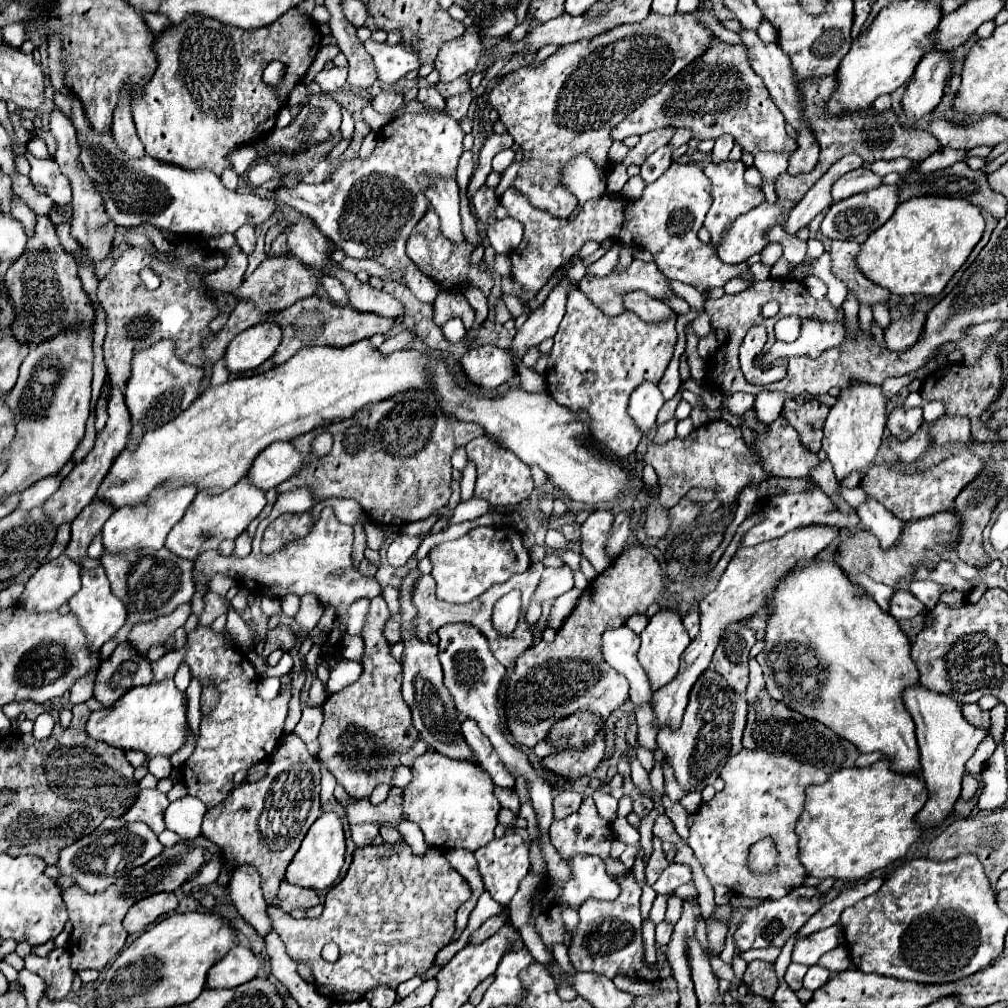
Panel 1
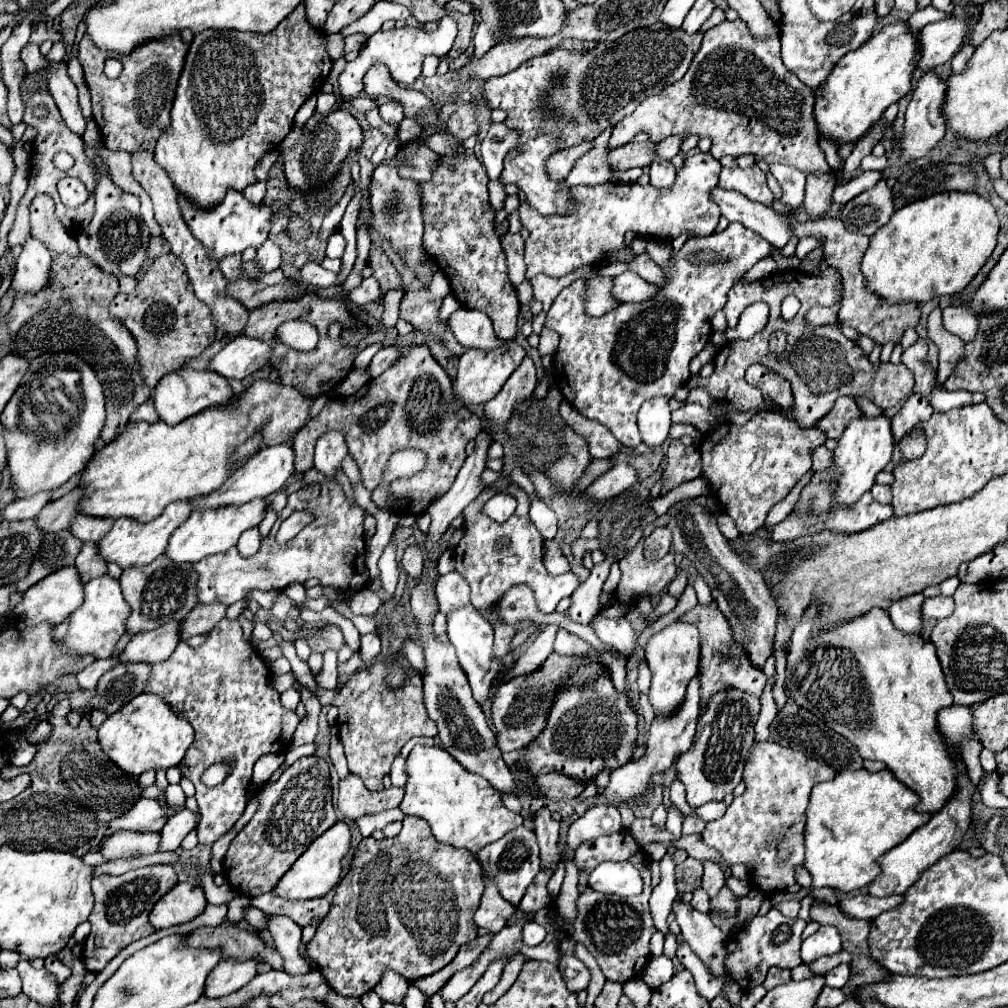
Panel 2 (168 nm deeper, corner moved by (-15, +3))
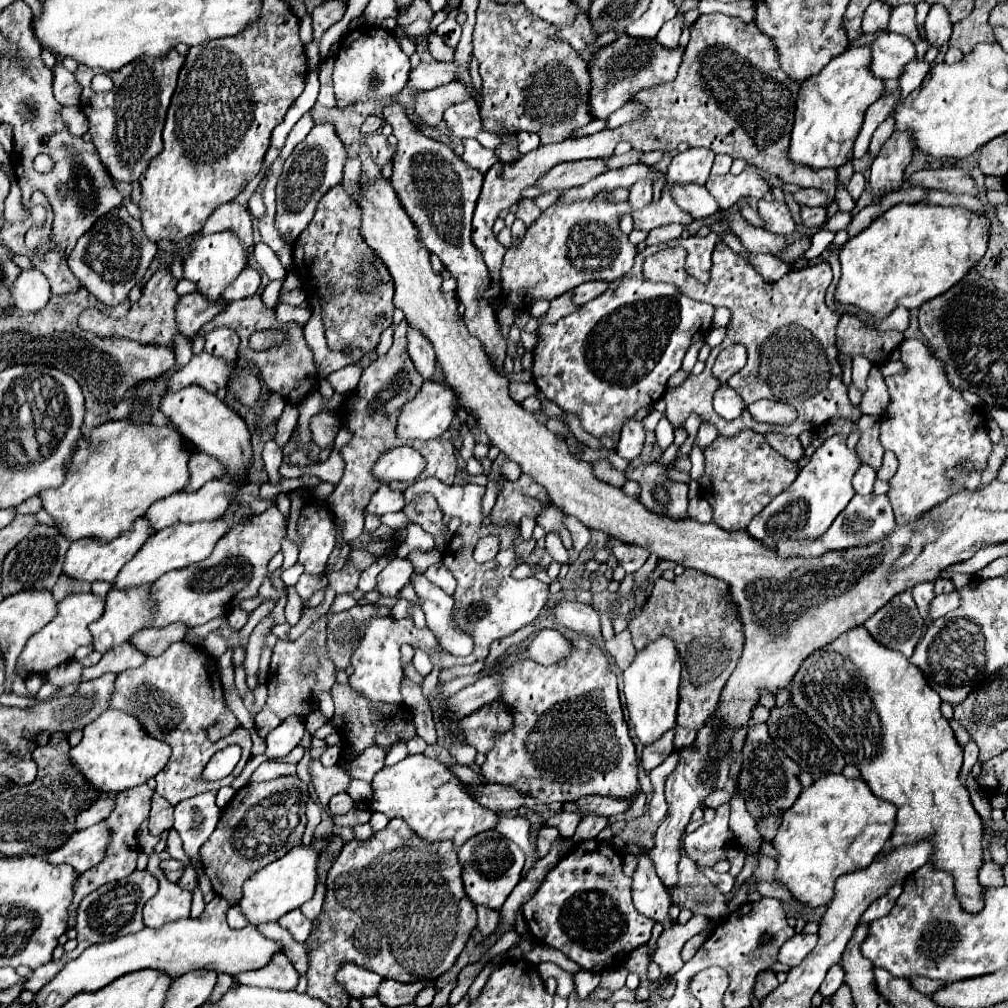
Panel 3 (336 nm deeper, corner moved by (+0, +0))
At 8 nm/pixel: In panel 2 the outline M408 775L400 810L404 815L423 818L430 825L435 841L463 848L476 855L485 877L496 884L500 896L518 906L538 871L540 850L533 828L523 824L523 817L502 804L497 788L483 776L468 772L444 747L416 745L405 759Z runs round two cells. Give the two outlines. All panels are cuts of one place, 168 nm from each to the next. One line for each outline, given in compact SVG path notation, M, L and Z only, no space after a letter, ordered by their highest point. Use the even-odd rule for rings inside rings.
M416 745L405 759L408 775L400 810L404 815L423 818L430 825L435 841L463 848L476 854L481 848L523 825L523 817L502 804L497 788L483 776L468 772L444 747Z
M524 824L506 832L505 836L484 846L475 855L482 865L485 877L490 877L496 884L500 896L516 907L527 891L527 886L534 881L541 869L537 836L533 828Z

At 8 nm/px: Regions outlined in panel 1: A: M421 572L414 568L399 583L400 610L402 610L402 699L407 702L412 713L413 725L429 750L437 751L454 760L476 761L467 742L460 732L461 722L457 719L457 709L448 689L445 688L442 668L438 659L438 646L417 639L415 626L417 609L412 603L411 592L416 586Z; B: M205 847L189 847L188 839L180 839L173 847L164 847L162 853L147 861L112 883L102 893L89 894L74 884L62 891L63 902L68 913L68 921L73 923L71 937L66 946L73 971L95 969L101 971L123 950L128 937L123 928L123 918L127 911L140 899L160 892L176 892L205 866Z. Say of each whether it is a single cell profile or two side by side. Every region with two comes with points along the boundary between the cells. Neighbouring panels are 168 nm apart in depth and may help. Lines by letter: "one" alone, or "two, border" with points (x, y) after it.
A: one
B: one

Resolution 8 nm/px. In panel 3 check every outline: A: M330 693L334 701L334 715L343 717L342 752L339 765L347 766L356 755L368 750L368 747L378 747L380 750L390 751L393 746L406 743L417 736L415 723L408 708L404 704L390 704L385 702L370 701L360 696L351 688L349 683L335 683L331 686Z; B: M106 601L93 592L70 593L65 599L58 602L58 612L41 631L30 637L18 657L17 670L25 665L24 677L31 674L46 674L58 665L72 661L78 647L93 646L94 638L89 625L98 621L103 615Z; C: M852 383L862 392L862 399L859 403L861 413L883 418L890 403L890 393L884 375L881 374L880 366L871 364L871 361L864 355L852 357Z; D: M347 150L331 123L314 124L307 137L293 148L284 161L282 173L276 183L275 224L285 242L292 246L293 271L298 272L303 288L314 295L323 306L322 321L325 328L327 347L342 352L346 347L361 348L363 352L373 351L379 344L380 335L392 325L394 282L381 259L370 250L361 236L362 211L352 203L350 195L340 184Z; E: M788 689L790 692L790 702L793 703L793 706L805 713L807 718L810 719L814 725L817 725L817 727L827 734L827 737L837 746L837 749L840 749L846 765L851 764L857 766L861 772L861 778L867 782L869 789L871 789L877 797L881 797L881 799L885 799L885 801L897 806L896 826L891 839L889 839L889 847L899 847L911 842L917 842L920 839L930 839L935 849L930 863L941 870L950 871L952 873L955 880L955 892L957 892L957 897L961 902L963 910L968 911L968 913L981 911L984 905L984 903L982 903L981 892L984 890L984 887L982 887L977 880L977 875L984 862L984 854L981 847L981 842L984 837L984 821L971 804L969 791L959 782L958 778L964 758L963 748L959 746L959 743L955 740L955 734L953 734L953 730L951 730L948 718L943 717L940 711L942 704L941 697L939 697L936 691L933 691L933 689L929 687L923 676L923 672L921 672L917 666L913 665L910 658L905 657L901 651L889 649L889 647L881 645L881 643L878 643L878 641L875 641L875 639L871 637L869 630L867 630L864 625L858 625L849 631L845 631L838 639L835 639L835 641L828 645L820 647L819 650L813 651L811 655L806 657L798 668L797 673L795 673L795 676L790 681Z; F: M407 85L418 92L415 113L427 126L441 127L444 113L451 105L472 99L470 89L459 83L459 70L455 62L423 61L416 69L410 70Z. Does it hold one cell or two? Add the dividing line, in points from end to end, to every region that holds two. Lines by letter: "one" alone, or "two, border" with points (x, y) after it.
A: one
B: one
C: two, border (872, 364), (865, 379), (864, 392)
D: two, border (339, 184), (335, 184), (318, 201), (314, 215), (292, 243)
E: one
F: two, border (458, 82), (452, 80), (435, 88), (418, 92)

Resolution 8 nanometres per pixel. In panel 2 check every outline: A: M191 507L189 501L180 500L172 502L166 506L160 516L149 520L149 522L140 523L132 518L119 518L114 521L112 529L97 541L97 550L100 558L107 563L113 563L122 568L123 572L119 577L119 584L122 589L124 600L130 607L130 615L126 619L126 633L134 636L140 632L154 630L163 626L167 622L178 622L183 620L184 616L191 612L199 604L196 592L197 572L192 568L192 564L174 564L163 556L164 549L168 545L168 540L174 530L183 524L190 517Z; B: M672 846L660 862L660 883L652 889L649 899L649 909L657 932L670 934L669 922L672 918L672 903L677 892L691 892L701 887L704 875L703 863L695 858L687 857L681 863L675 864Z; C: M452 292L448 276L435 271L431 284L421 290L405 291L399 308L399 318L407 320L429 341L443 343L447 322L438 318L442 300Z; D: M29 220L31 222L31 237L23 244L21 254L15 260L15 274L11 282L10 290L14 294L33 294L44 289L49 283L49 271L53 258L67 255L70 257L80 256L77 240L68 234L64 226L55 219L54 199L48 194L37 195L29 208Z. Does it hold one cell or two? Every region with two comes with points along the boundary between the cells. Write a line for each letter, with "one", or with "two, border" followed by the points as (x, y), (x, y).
A: two, border (162, 555), (158, 555), (150, 563), (140, 567), (128, 567), (123, 571)
B: two, border (676, 864), (674, 867), (674, 881), (677, 891)
C: one
D: two, border (31, 237), (38, 239), (43, 244), (50, 252), (52, 259)

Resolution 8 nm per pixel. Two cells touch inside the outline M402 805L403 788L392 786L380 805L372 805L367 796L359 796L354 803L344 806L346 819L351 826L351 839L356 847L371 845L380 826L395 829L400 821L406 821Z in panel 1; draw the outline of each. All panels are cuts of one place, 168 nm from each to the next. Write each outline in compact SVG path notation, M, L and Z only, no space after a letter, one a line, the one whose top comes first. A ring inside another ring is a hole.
M392 786L383 803L372 805L367 796L355 798L354 803L344 806L350 825L376 824L395 829L400 821L406 821L403 814L403 788Z
M354 824L350 826L351 839L353 839L356 847L371 845L380 829L380 826L376 824Z

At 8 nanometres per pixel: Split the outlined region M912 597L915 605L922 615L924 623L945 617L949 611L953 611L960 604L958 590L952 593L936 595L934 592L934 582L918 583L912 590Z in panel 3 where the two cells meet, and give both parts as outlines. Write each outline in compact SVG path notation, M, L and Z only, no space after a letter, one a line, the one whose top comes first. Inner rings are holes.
M934 582L918 583L912 590L912 597L914 599L915 605L922 615L924 623L927 625L930 623L930 619L926 616L926 611L928 609L929 602L934 599L936 593L934 592Z
M953 590L952 593L936 595L932 601L929 602L926 616L929 619L935 620L940 617L945 617L949 611L953 611L960 604L960 595L958 590Z

